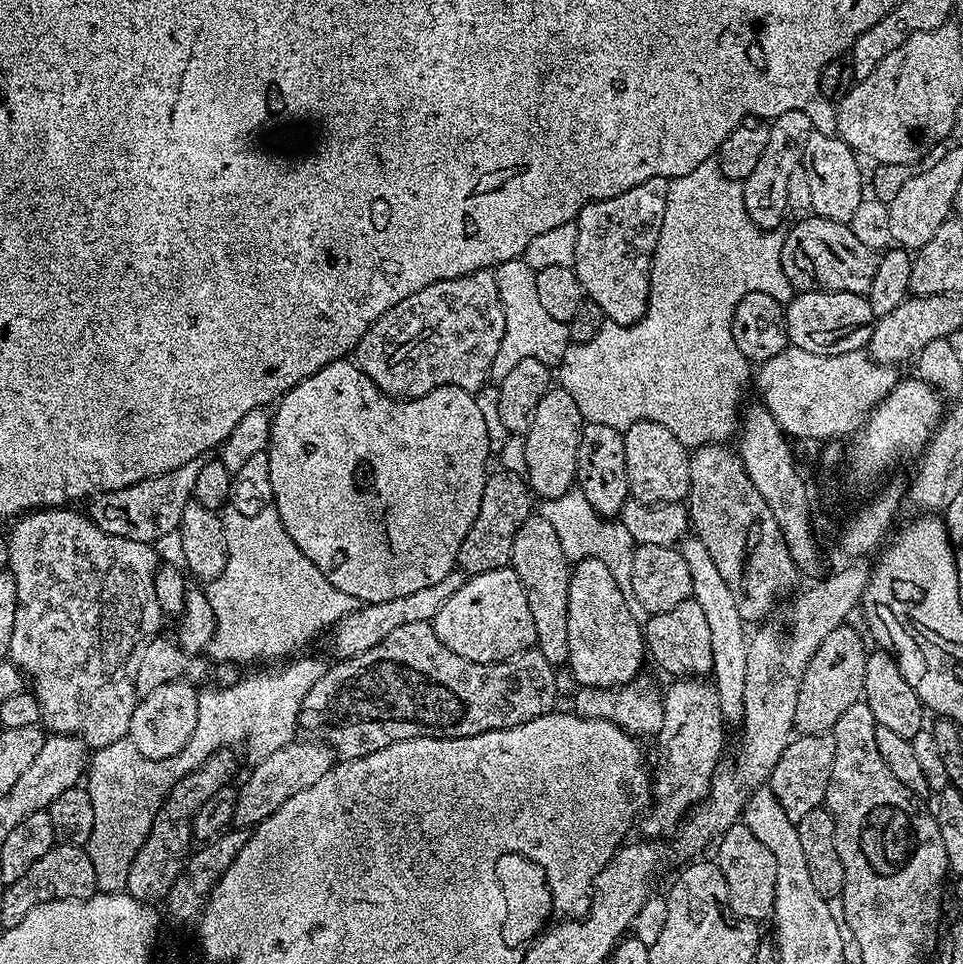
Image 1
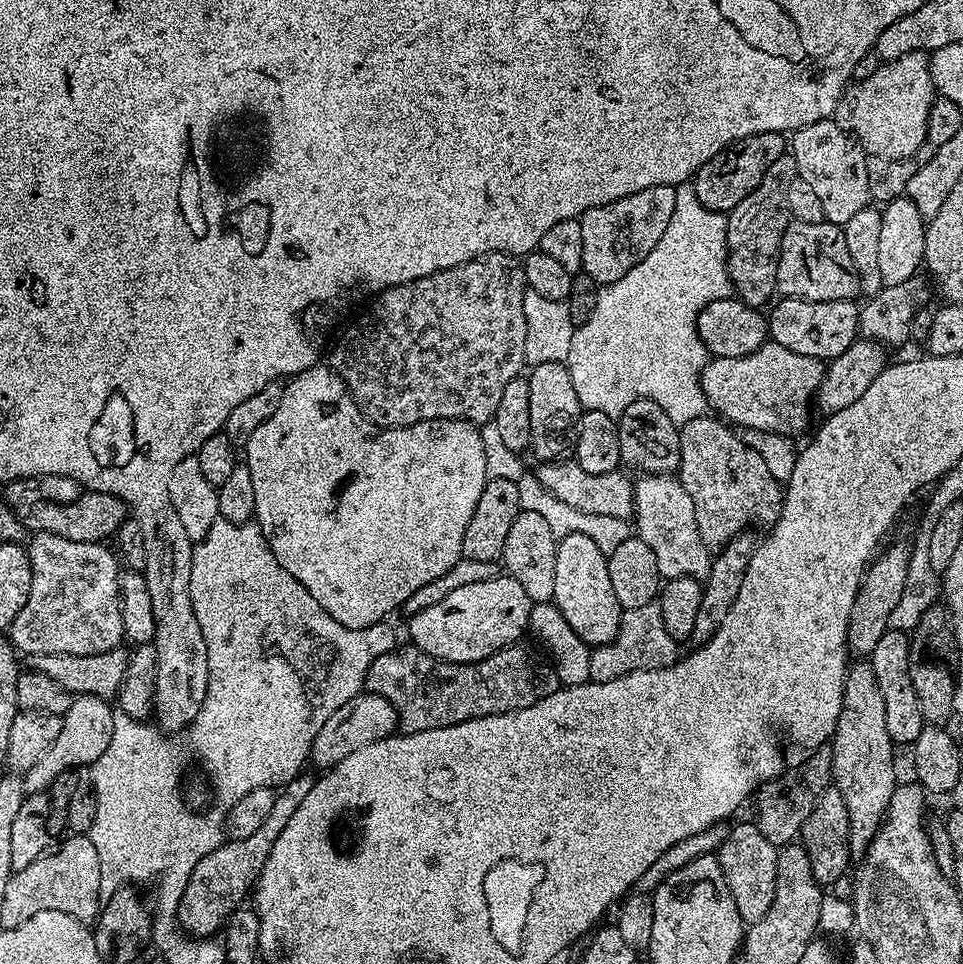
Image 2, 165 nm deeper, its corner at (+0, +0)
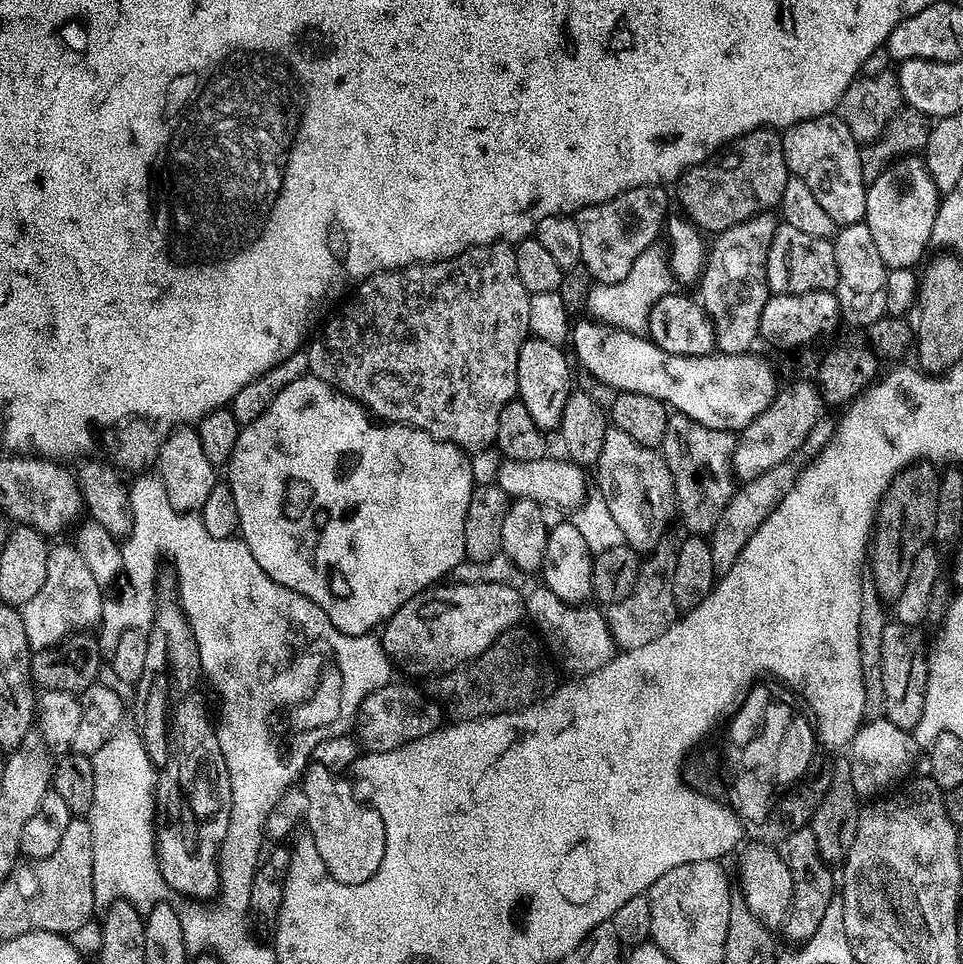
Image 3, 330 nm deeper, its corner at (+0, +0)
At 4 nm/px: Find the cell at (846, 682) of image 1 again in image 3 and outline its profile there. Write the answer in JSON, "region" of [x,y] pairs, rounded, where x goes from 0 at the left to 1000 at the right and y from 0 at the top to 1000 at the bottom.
{"region":[[[963,479],[940,485],[926,498],[922,511],[914,520],[903,561],[903,606],[915,623],[928,624],[935,619],[937,612],[941,612],[953,571],[969,563],[976,495],[977,491]]]}

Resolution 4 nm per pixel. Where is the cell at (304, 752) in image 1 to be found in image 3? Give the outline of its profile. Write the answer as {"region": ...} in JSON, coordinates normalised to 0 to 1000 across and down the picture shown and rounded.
{"region":[[[405,707],[388,716],[374,729],[372,772],[375,777],[382,780],[409,778],[413,774],[425,772],[442,761],[452,759],[458,750],[459,743],[452,729],[444,728],[444,731],[440,731],[439,724],[426,711],[411,709]]]}

